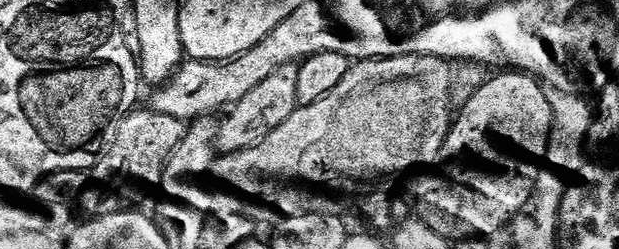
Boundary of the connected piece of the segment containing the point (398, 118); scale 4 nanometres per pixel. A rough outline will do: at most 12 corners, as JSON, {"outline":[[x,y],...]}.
{"outline":[[356,61],[210,176],[256,223],[440,160],[452,62]]}

